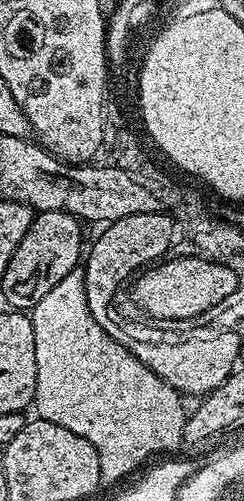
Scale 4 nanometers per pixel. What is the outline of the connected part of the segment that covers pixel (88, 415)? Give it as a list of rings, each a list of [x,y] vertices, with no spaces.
[[[82,270],[71,271],[62,281],[57,281],[30,312],[37,353],[37,389],[33,411],[53,425],[65,425],[69,433],[85,437],[93,449],[97,449],[97,461],[101,465],[104,484],[115,483],[131,475],[150,455],[171,451],[184,442],[183,430],[187,416],[183,414],[180,392],[174,391],[164,379],[157,377],[132,351],[125,349],[89,313],[85,277]]]

